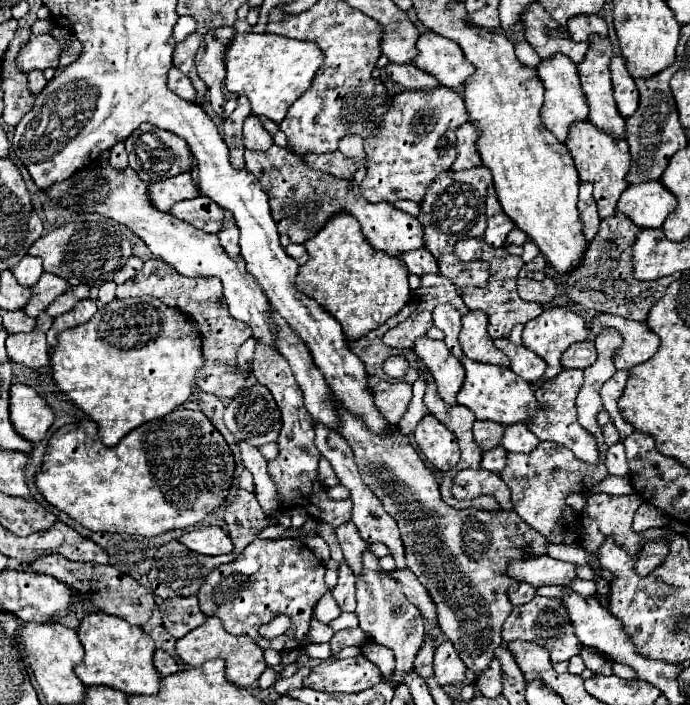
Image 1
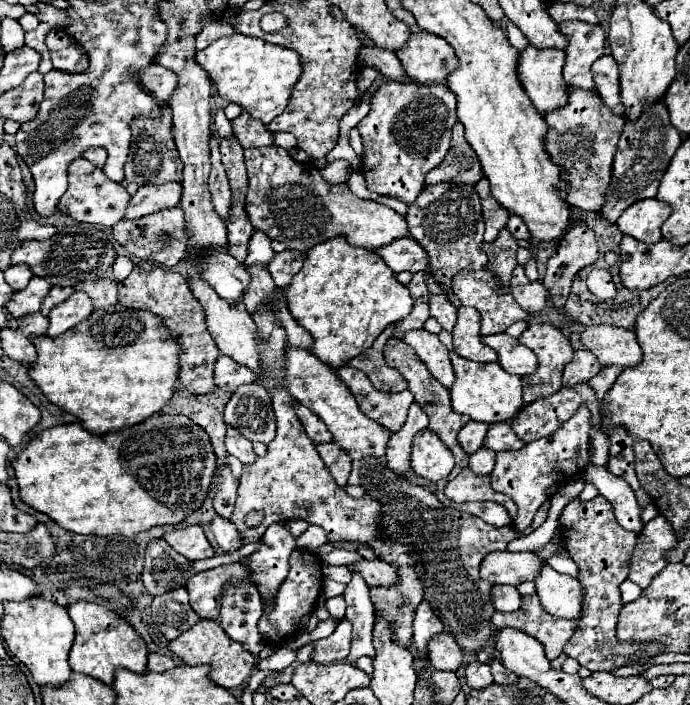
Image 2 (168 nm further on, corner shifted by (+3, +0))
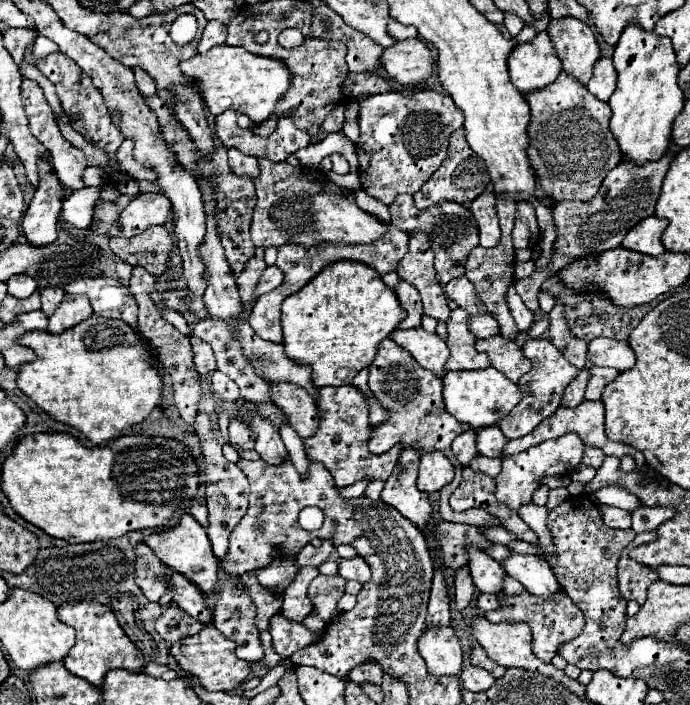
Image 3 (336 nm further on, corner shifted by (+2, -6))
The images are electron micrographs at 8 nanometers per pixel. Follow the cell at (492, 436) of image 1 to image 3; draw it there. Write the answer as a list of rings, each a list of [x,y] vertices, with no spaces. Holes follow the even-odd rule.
[[[468,430],[468,432],[462,432],[460,436],[456,436],[454,442],[452,442],[452,452],[454,452],[454,456],[458,458],[458,462],[462,466],[468,466],[468,462],[478,454],[478,450],[476,450],[476,432]]]

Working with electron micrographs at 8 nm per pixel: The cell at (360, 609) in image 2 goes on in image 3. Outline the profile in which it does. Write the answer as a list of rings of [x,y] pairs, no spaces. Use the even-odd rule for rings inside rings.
[[[366,662],[364,666],[360,664],[360,666],[356,666],[354,668],[354,672],[350,672],[350,678],[348,680],[352,680],[352,682],[356,682],[358,686],[362,686],[362,684],[376,684],[376,686],[380,686],[382,684],[382,670],[380,670],[380,666],[376,664],[376,662]]]

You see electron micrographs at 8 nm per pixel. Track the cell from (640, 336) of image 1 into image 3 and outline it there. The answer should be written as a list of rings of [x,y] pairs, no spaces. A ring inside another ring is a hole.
[[[594,338],[588,344],[588,360],[594,366],[610,366],[624,372],[634,366],[634,352],[628,342],[618,342],[612,338]]]

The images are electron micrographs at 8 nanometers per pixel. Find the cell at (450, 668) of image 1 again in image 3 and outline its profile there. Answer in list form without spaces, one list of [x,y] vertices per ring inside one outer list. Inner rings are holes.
[[[452,626],[426,628],[418,638],[418,650],[424,656],[432,676],[456,676],[462,670],[462,648]]]

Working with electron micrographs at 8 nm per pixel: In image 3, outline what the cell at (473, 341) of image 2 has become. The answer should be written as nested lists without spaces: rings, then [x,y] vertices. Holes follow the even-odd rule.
[[[462,308],[452,310],[448,318],[448,350],[450,358],[446,362],[446,370],[480,370],[488,368],[490,360],[476,352],[476,338],[468,330],[468,314]]]

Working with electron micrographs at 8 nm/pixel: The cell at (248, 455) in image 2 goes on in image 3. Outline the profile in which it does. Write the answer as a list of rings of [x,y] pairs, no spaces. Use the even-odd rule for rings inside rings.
[[[232,418],[230,420],[230,440],[236,442],[242,450],[252,450],[254,448],[254,442],[256,442],[256,436],[252,434],[252,430],[248,428],[246,422],[240,422],[240,418]]]

